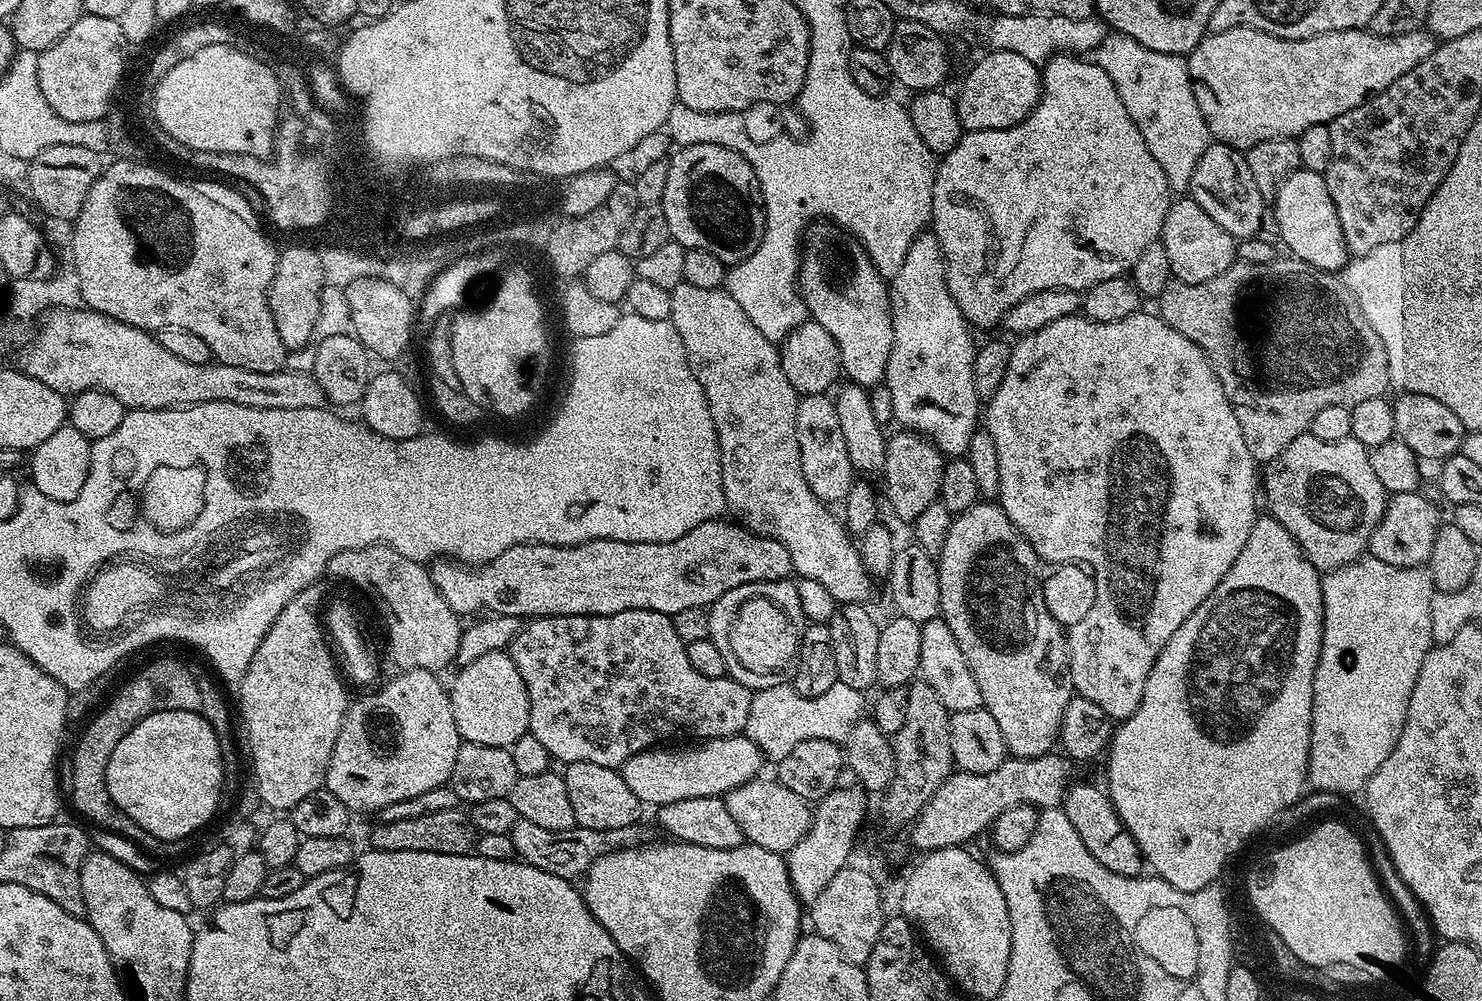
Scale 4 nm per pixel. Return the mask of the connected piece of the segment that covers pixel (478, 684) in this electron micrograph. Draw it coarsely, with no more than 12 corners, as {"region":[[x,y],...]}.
{"region":[[507,651],[450,684],[461,741],[511,749],[530,698]]}

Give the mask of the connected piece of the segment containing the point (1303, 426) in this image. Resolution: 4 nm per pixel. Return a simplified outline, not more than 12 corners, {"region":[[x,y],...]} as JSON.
{"region":[[1287,259],[1176,280],[1258,462],[1390,388],[1343,279]]}

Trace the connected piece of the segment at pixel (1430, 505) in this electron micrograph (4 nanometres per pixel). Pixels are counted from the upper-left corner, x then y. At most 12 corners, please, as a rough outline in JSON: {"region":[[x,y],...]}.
{"region":[[1417,490],[1387,497],[1367,555],[1427,565],[1442,517]]}

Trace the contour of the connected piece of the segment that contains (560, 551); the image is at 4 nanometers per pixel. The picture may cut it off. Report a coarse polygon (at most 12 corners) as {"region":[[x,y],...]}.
{"region":[[731,519],[674,542],[515,544],[440,558],[461,618],[707,609],[787,580],[782,542]]}

